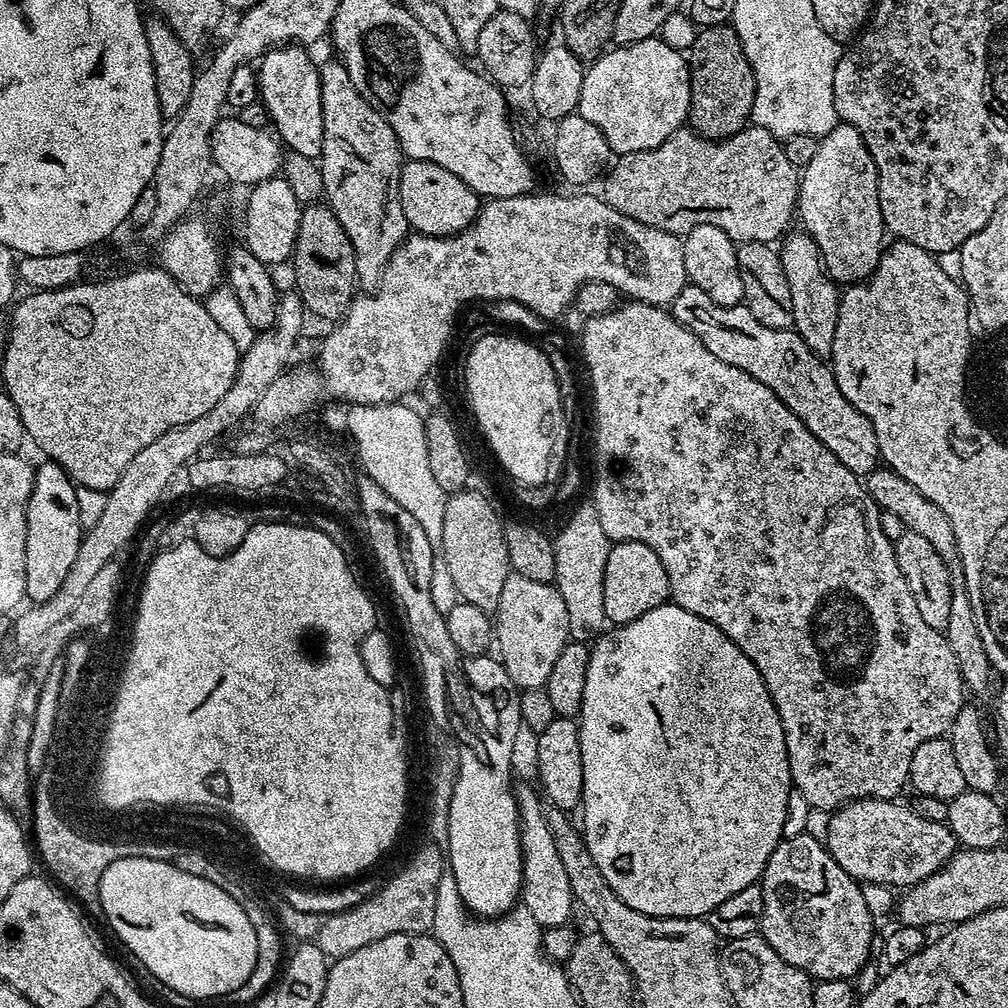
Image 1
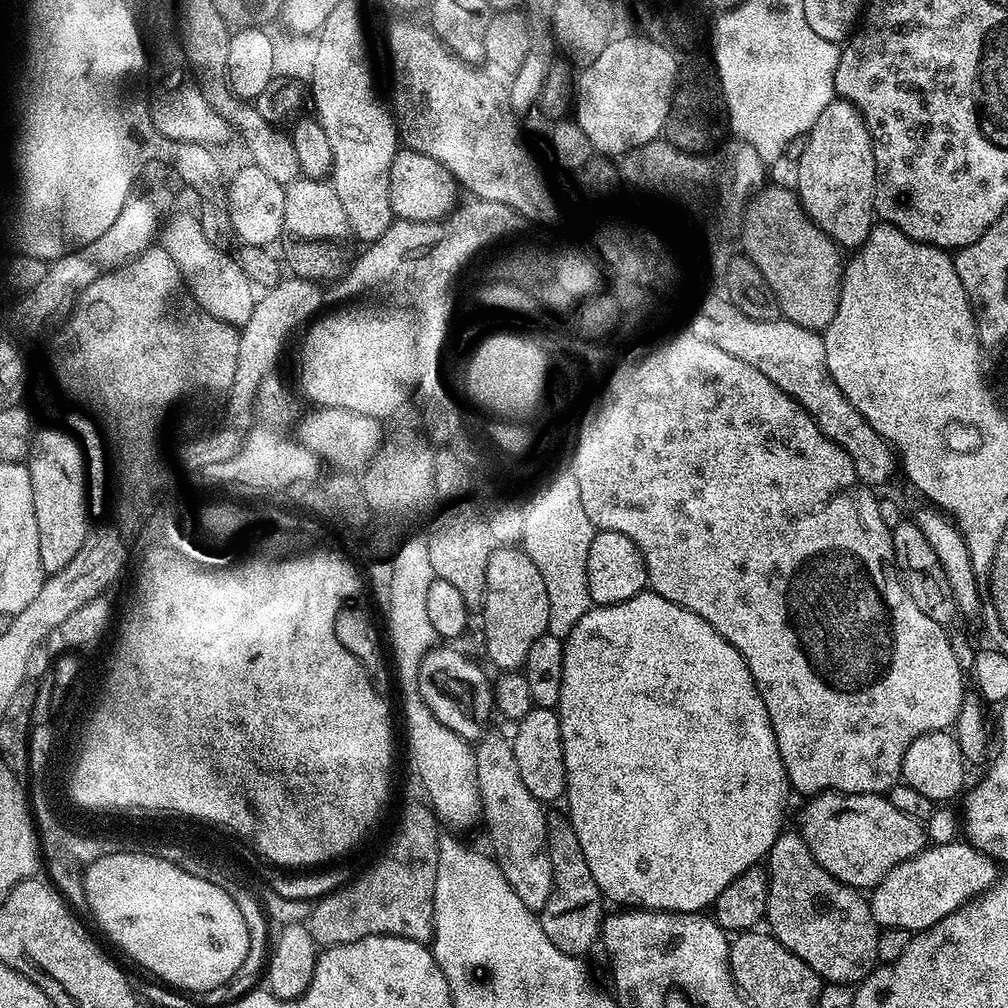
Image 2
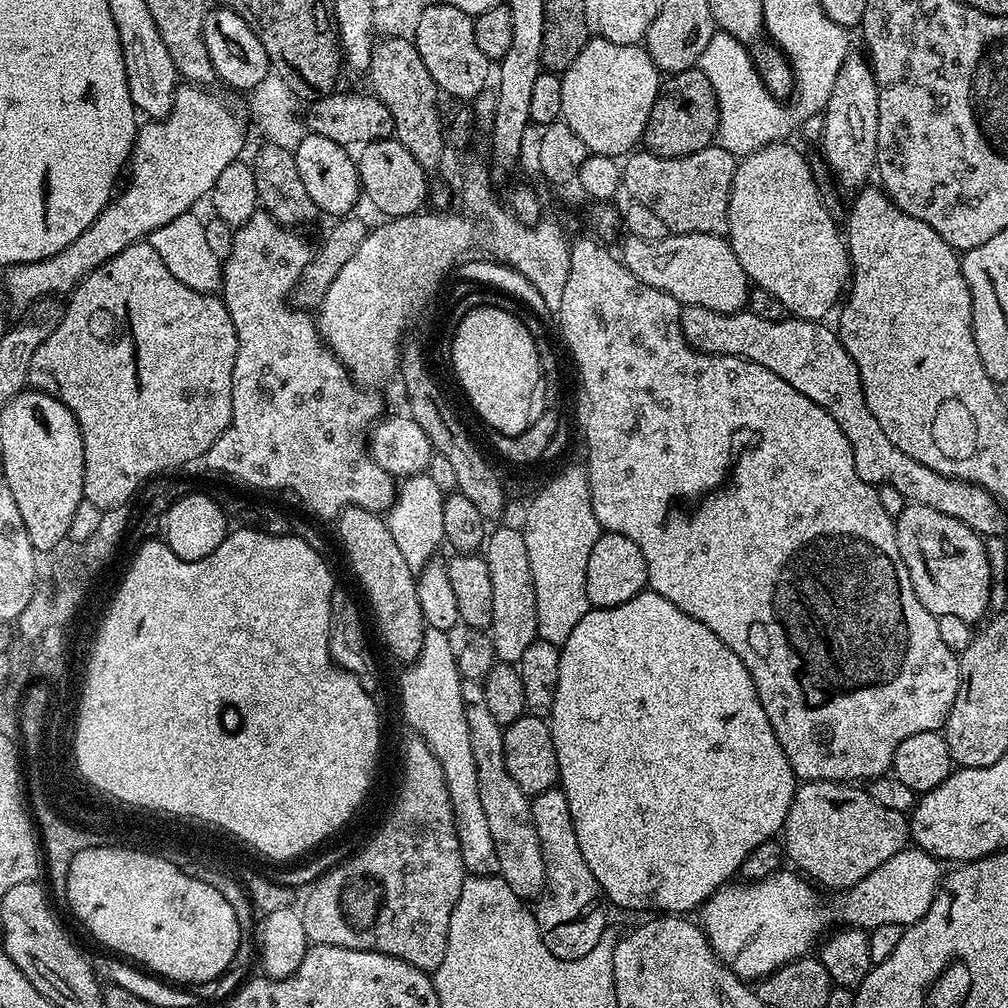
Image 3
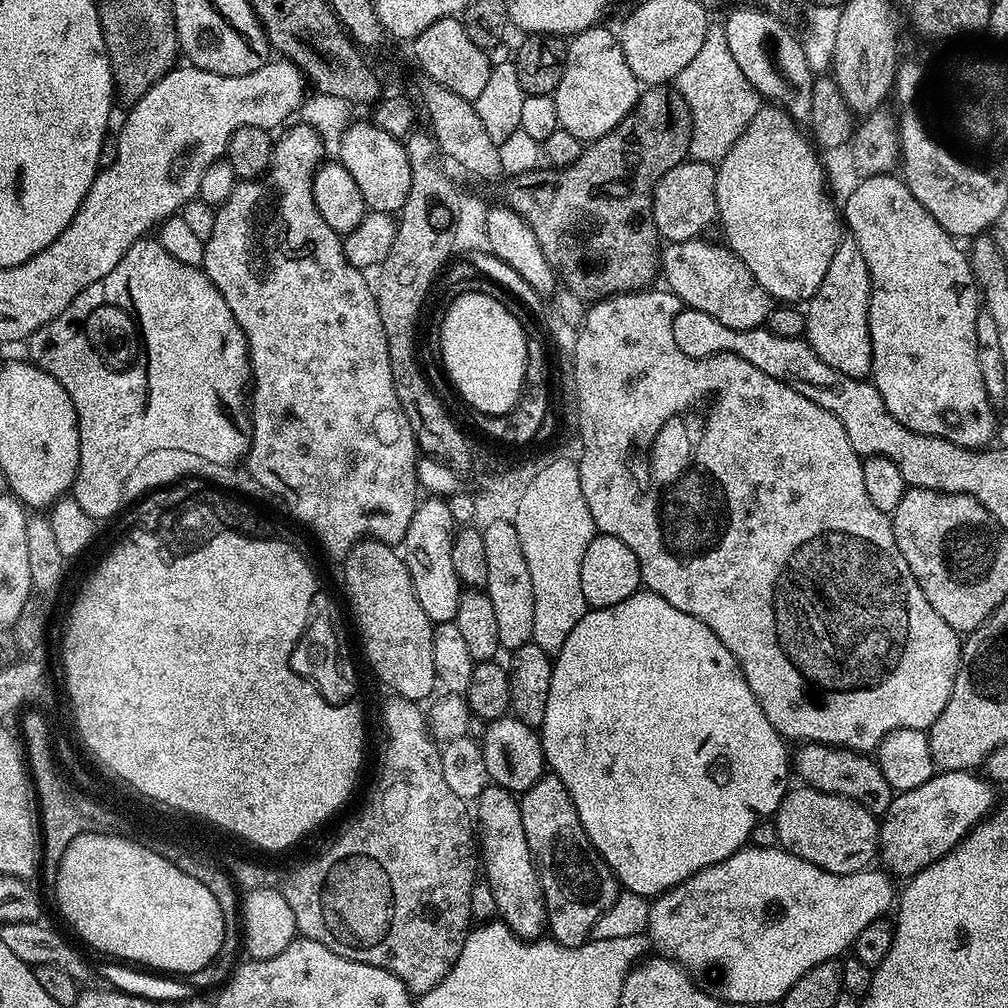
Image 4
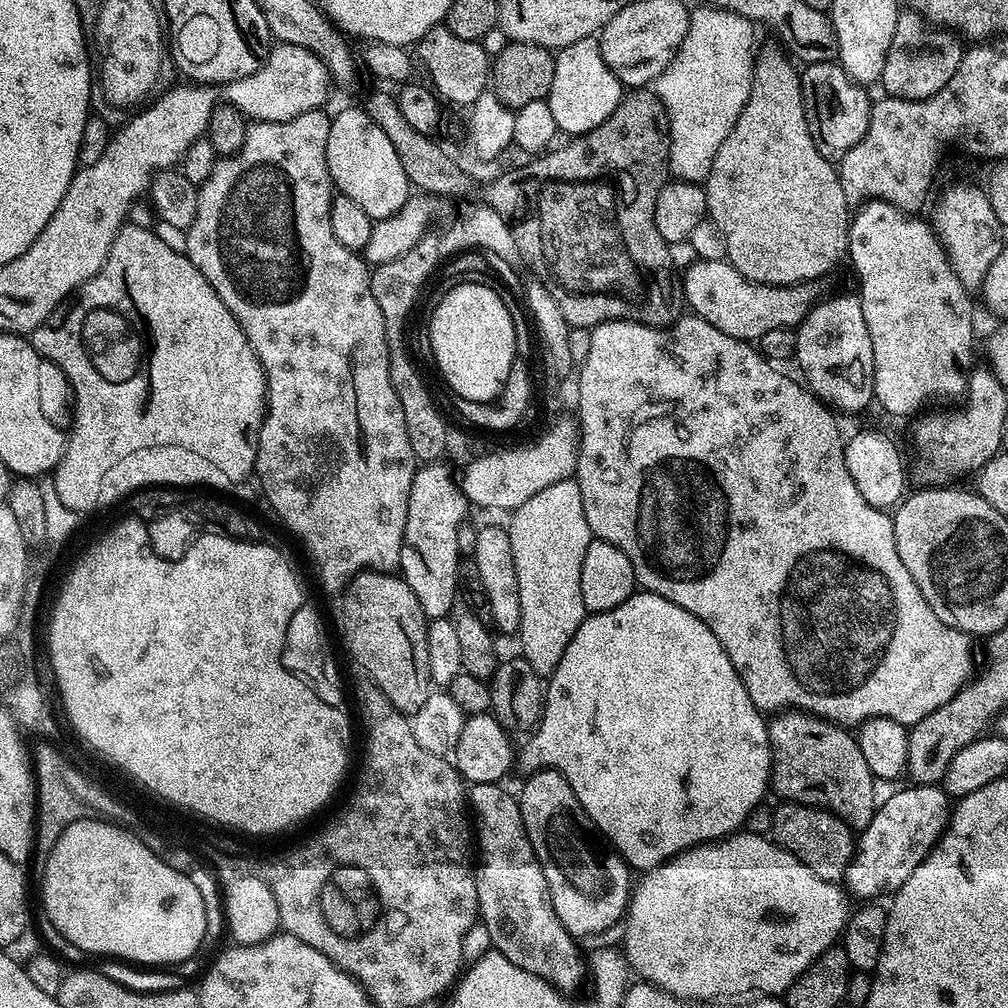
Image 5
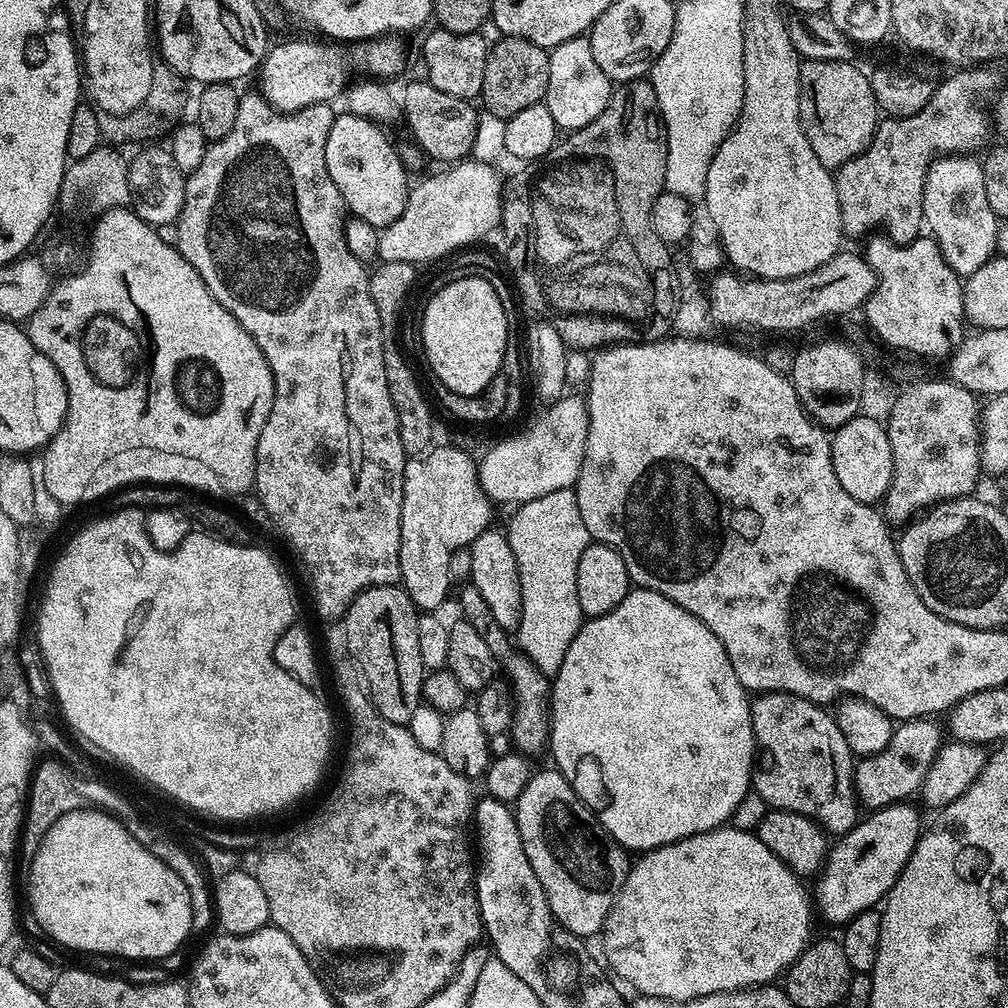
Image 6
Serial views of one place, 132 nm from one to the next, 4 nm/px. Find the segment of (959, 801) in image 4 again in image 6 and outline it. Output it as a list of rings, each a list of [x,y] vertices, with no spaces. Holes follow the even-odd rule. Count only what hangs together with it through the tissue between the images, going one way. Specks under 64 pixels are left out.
[[[901,802],[875,809],[869,820],[861,819],[829,847],[815,881],[814,904],[819,915],[821,912],[830,923],[843,926],[858,914],[875,909],[888,895],[922,835],[920,816],[910,805]]]

